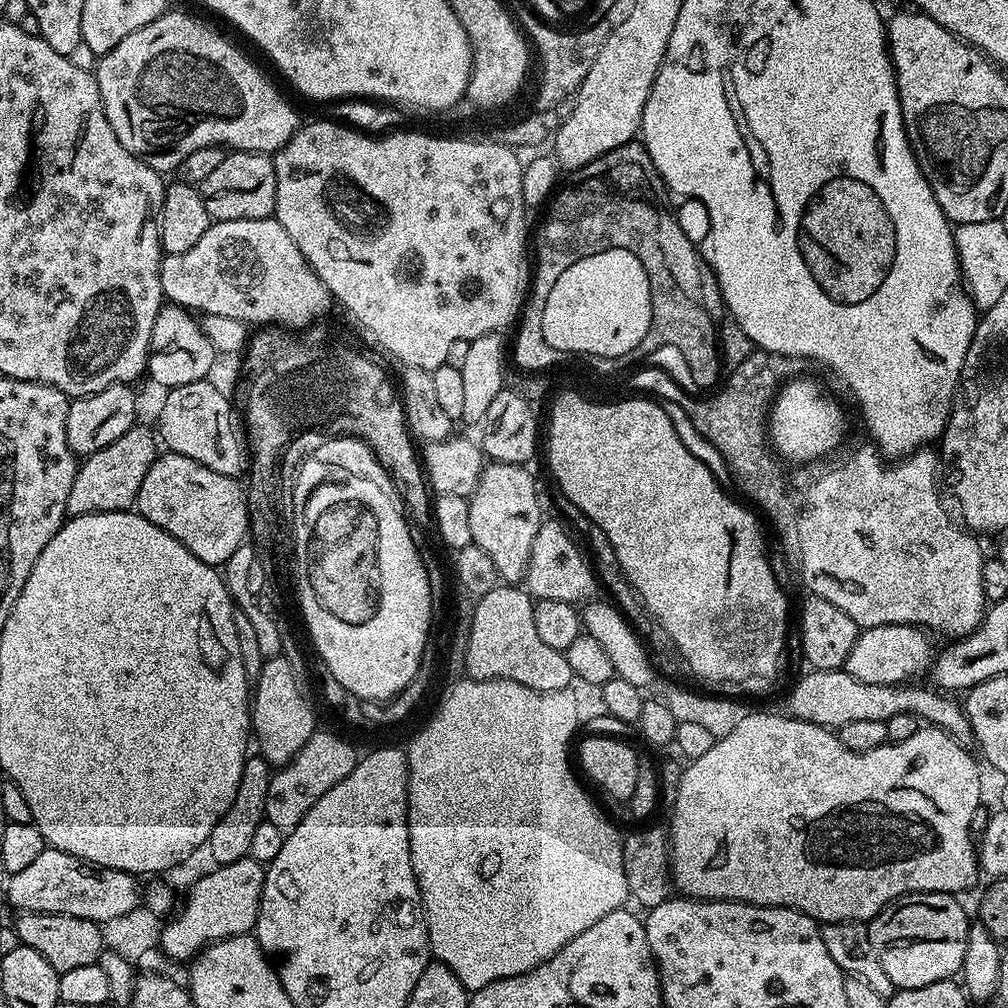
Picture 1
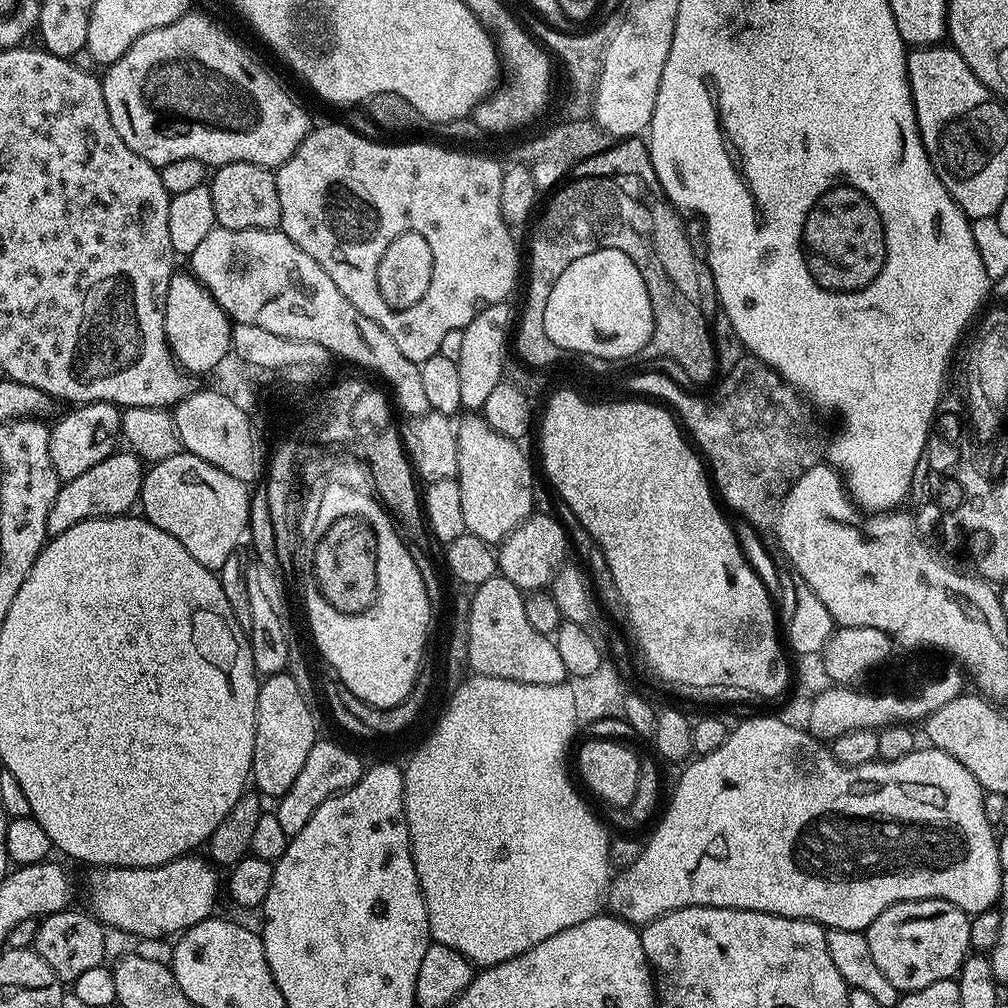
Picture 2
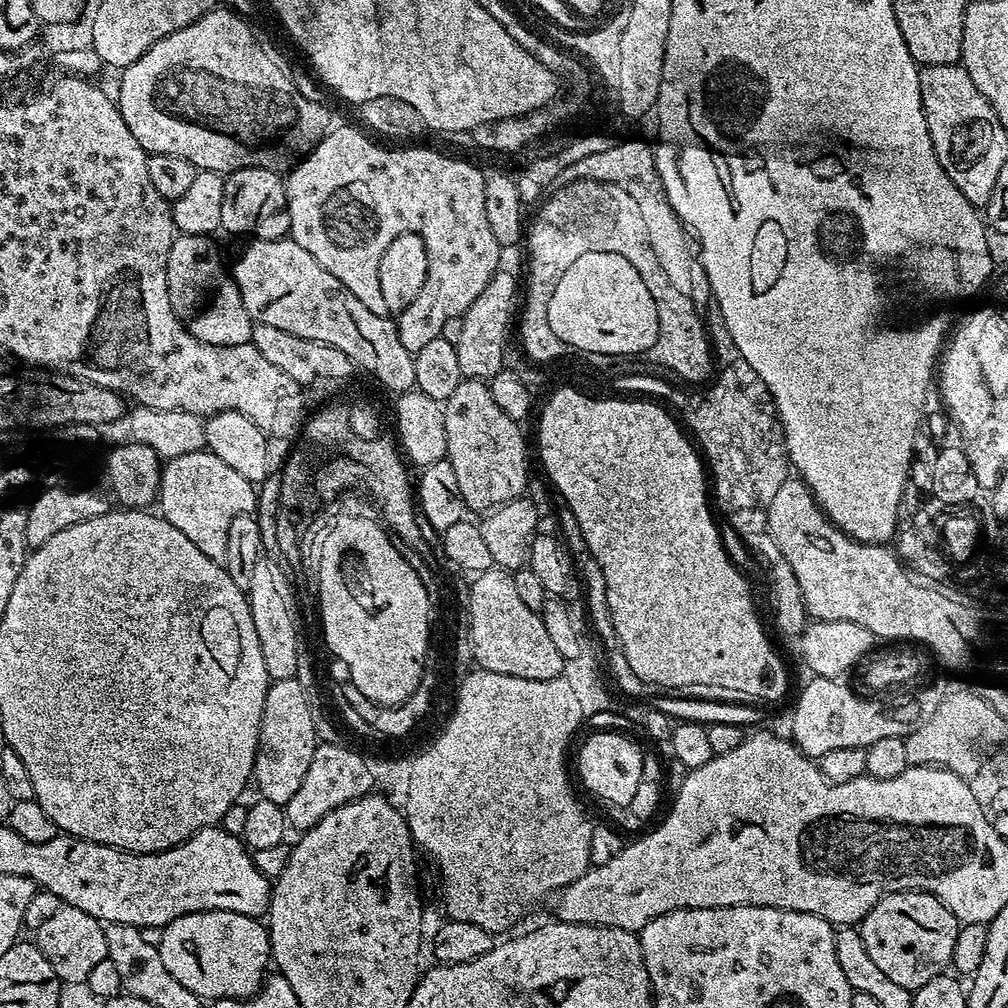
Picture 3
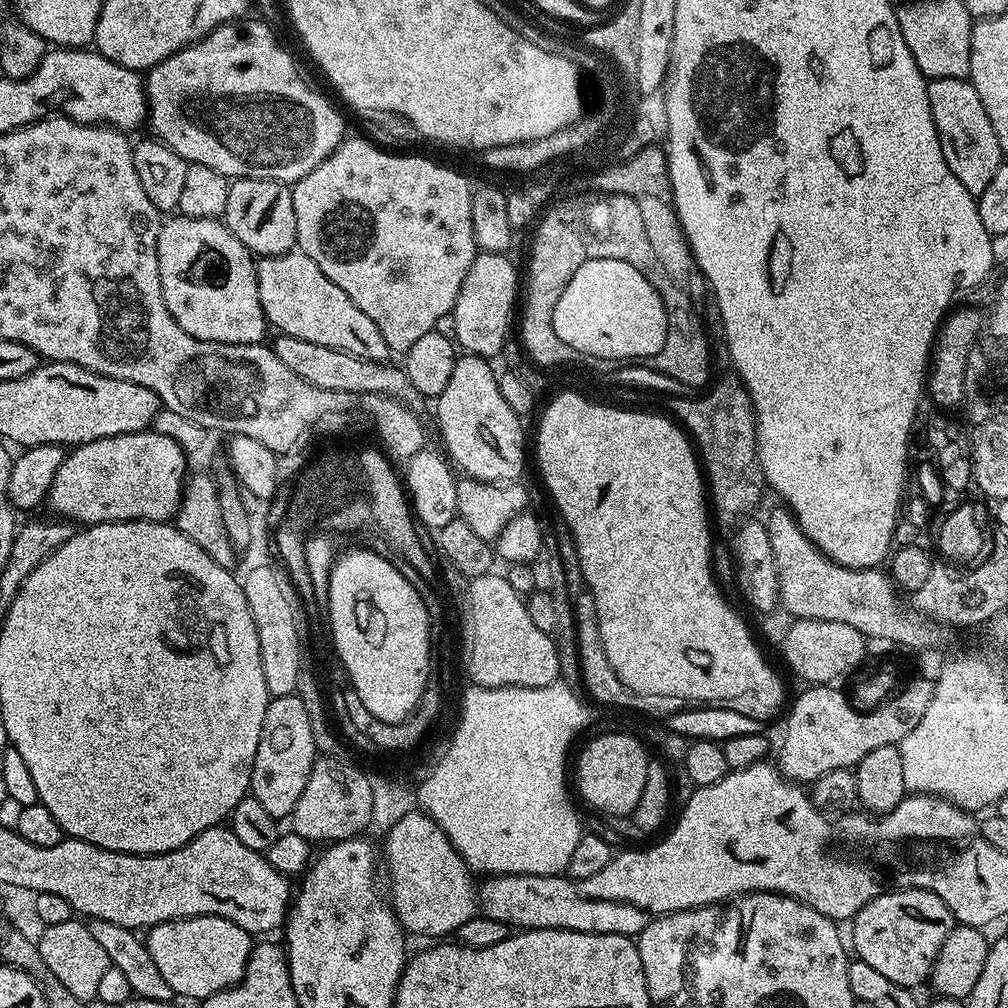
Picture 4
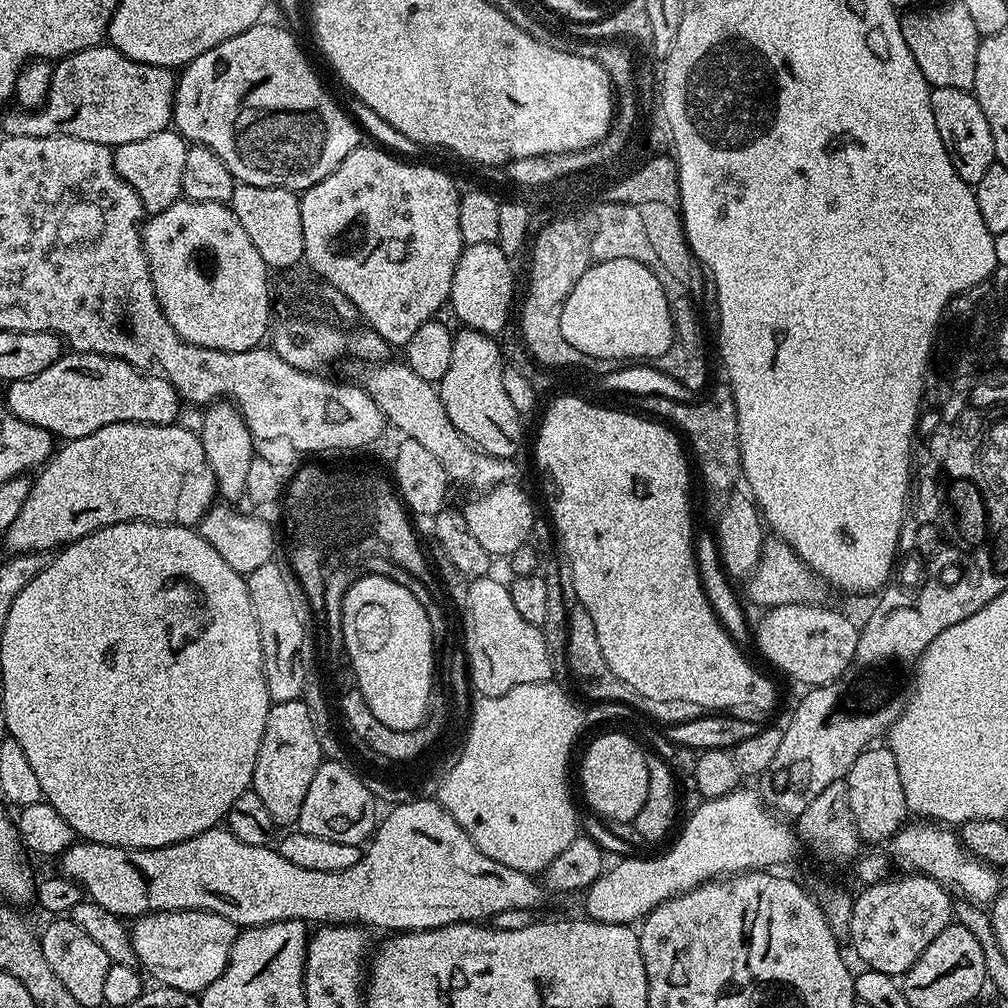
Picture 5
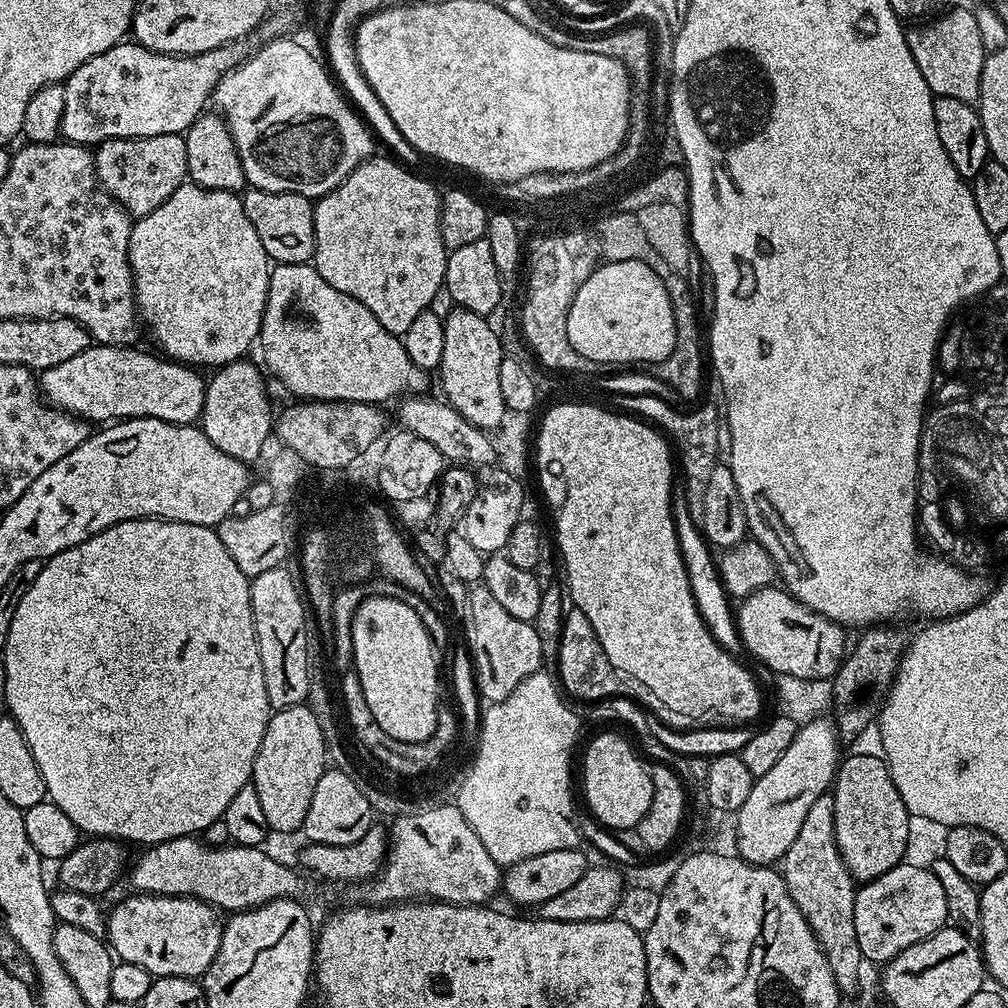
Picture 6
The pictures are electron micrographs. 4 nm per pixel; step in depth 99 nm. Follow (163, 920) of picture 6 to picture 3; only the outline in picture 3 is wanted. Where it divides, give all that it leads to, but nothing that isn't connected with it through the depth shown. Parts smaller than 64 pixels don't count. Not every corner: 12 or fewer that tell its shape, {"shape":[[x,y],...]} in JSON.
{"shape":[[222,910],[170,922],[162,966],[204,1002],[255,996],[268,930]]}

